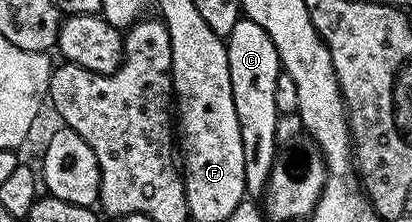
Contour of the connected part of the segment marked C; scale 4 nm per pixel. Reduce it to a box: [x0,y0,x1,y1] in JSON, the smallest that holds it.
[226,19,280,199]

